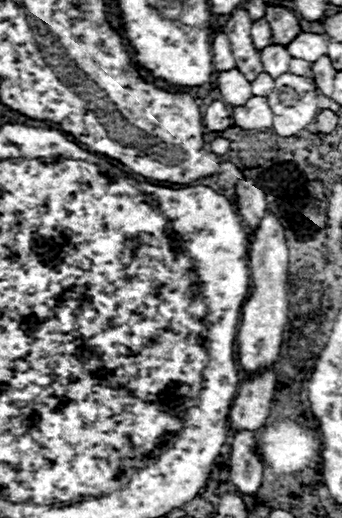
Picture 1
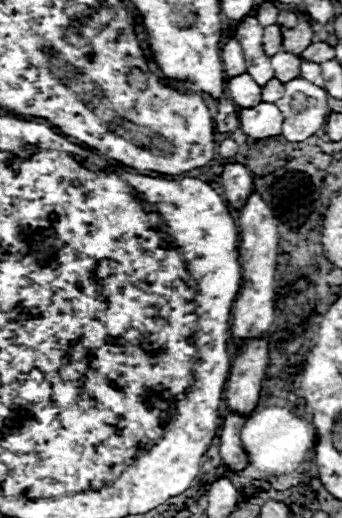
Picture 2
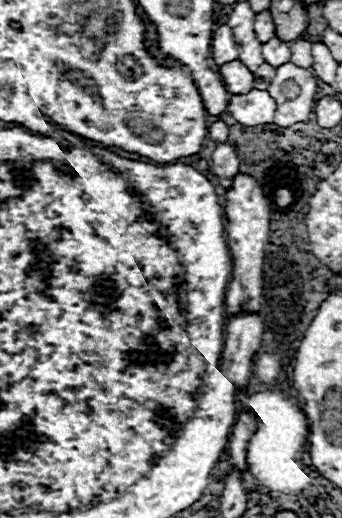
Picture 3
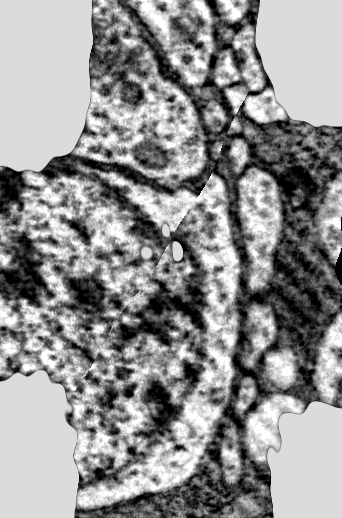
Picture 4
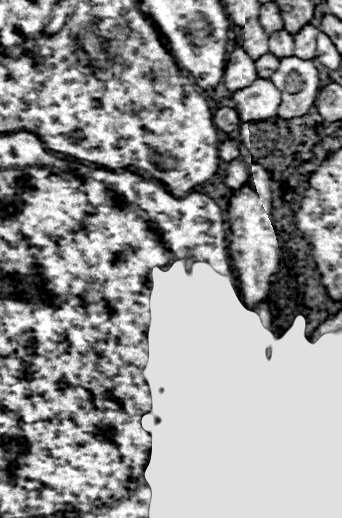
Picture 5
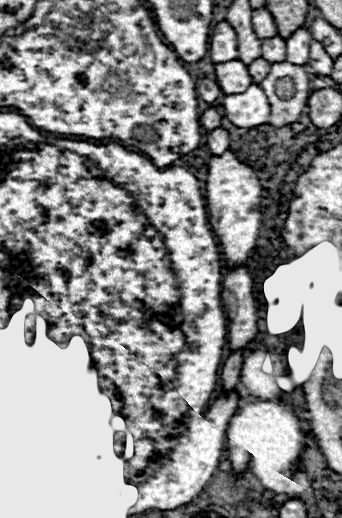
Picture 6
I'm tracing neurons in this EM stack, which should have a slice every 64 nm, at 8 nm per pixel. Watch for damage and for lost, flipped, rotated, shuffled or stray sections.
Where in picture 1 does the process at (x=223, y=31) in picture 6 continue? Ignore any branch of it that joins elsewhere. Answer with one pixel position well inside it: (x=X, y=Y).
(x=224, y=56)

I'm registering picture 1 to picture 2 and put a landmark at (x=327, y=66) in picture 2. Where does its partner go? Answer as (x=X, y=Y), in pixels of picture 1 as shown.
(x=317, y=58)

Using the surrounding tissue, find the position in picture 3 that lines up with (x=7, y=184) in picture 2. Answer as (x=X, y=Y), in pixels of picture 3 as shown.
(x=16, y=196)

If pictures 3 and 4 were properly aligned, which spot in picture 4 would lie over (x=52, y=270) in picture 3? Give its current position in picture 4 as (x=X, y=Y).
(x=37, y=270)

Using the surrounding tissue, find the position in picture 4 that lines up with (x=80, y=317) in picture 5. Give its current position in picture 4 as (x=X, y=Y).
(x=69, y=312)

